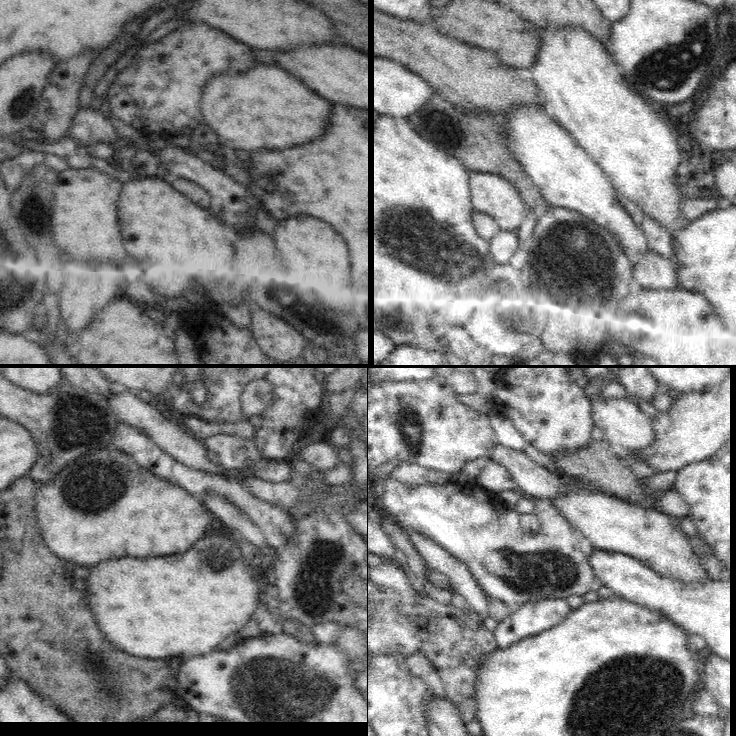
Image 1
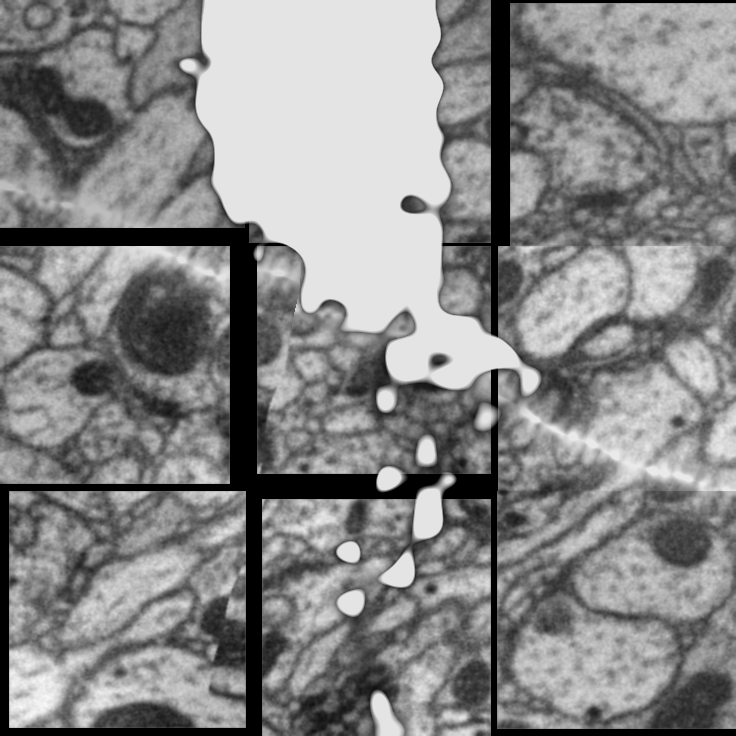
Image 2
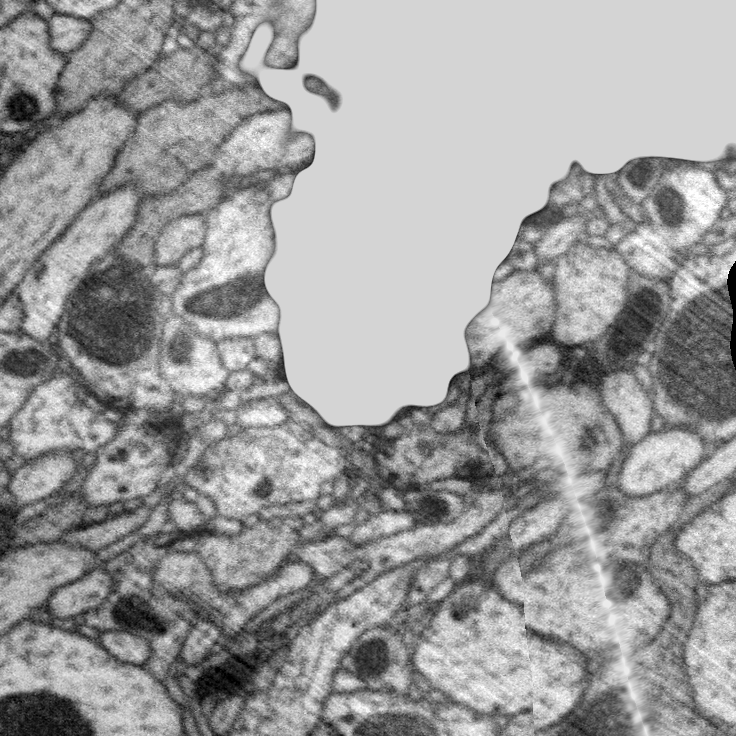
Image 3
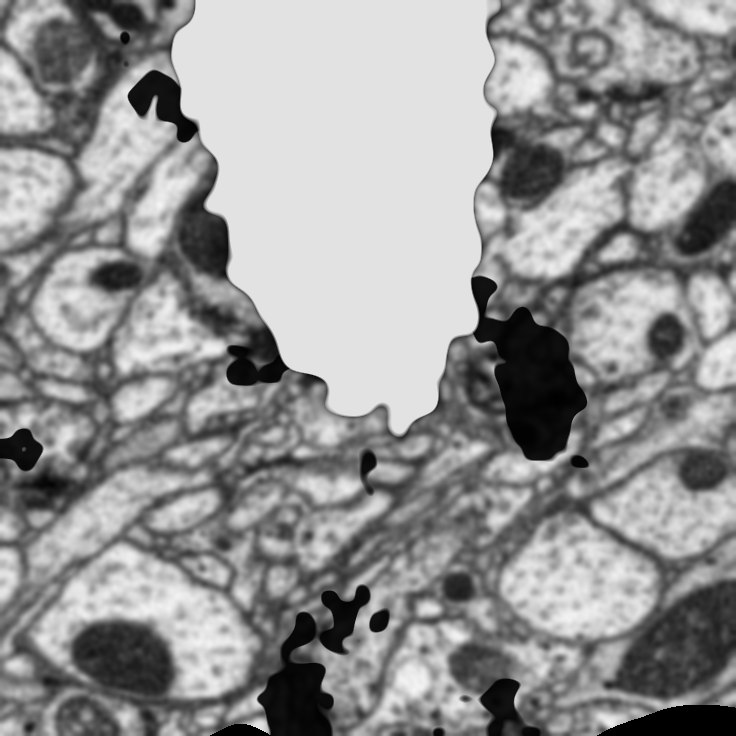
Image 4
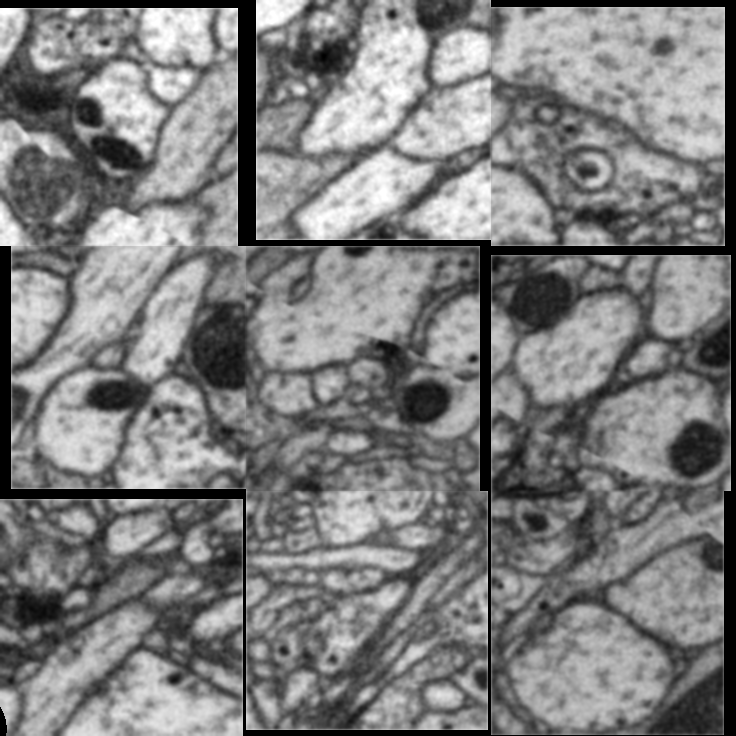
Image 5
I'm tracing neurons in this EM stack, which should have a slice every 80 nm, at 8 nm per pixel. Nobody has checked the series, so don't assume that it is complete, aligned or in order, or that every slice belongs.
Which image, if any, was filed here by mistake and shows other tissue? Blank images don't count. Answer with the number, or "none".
none

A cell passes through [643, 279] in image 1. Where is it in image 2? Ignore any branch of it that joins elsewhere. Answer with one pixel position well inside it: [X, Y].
[67, 333]

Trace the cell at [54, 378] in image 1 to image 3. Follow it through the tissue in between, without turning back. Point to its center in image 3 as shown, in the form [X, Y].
[657, 464]

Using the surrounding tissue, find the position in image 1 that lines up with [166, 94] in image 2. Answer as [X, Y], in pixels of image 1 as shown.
[582, 50]

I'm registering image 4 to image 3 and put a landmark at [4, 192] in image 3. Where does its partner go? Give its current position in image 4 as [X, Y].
[112, 103]

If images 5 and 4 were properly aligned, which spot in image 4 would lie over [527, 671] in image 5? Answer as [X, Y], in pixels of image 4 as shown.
[510, 582]

